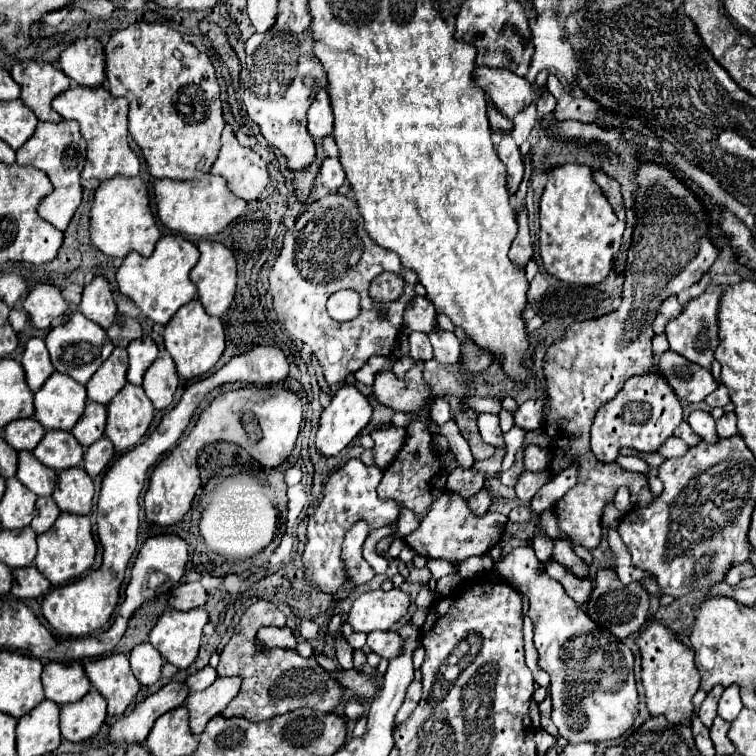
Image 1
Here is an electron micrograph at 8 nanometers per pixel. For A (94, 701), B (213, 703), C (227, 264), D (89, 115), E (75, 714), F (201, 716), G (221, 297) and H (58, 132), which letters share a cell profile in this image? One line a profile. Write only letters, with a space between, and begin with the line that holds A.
A E
B F
C G
D
H

